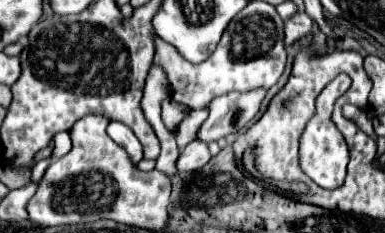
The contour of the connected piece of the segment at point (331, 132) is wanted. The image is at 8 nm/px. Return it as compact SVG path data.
M339 74L331 84L328 84L317 96L315 102L315 114L311 116L311 122L307 122L305 132L301 134L301 142L299 142L299 164L301 170L321 188L333 190L339 188L345 180L345 168L347 168L347 160L349 160L349 150L345 144L345 138L341 136L341 132L335 128L335 124L331 122L331 114L333 114L333 104L335 100L347 92L347 88L351 85L351 79L347 74Z

